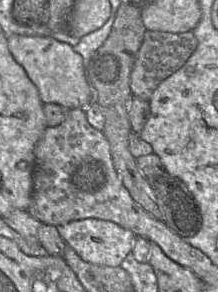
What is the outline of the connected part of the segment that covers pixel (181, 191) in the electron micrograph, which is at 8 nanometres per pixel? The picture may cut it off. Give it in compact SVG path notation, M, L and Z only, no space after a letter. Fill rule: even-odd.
M168 172L147 179L161 211L161 220L182 238L194 236L202 226L202 216L186 184Z

